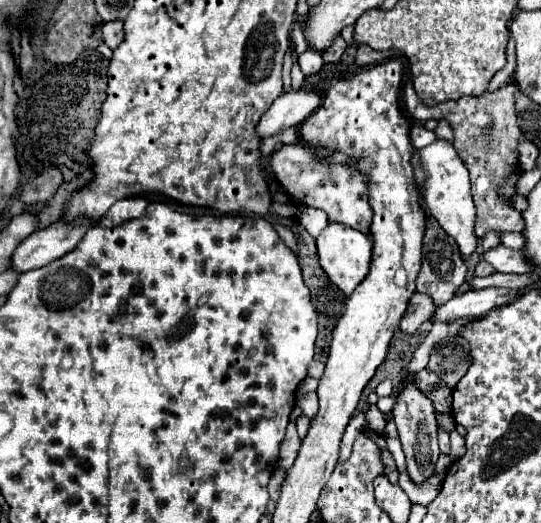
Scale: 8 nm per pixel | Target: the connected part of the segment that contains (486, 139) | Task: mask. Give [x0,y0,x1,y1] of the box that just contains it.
[401,64,523,236]

